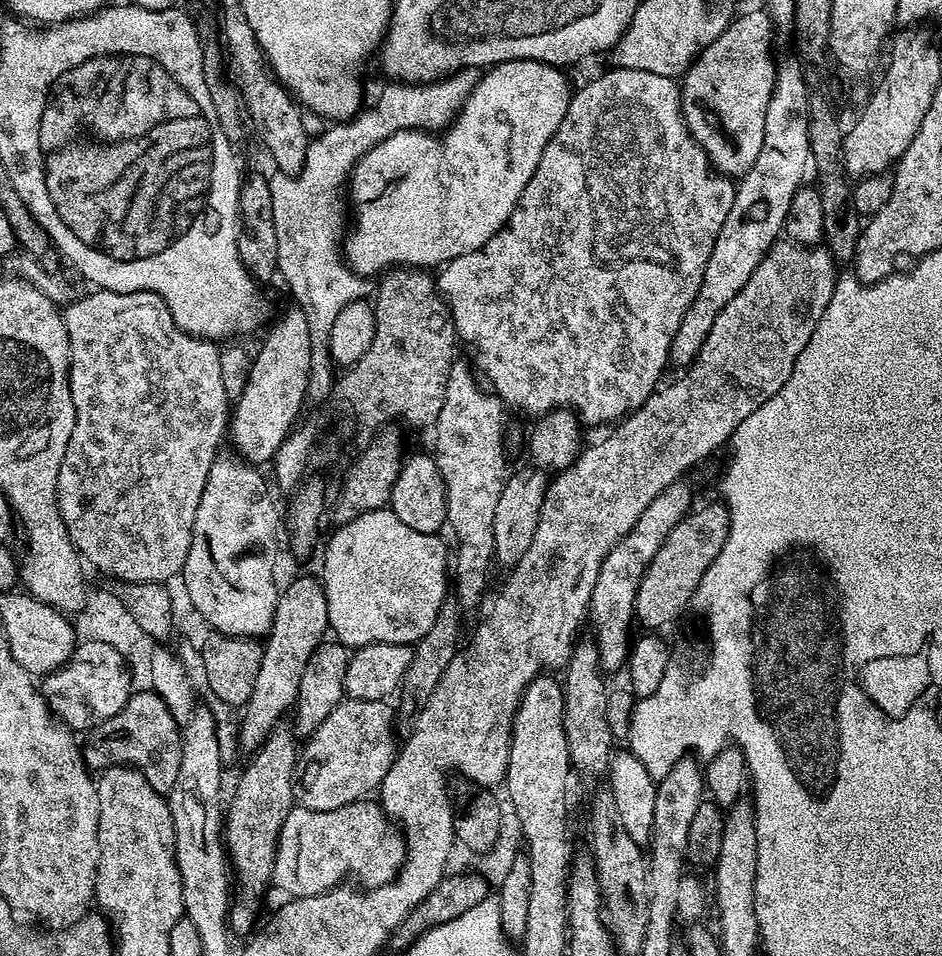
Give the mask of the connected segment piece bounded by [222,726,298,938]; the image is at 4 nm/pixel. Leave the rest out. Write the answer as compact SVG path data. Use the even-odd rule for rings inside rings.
M284 727L273 728L259 748L251 753L249 760L252 761L245 766L244 773L236 784L236 793L230 796L226 804L222 839L226 845L231 871L240 875L240 893L237 896L235 893L228 910L228 931L236 938L244 935L247 937L257 927L256 911L260 908L264 884L272 884L274 858L276 847L280 844L282 822L286 822L294 807L298 740L291 727Z

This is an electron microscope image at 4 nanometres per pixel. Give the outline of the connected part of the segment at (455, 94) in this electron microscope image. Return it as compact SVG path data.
M460 69L442 80L432 81L431 84L401 84L390 82L383 88L378 99L372 104L388 124L392 124L394 133L409 131L440 132L456 119L461 106L468 100L474 86L479 80L475 69Z

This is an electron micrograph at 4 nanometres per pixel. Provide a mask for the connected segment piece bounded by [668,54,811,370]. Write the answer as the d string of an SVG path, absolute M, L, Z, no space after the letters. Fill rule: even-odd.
M795 55L781 59L776 65L776 85L770 98L770 106L766 106L766 130L762 133L762 150L758 153L754 166L745 176L739 177L734 194L734 206L730 206L730 214L726 214L726 222L722 222L722 230L718 230L718 238L714 238L714 246L710 250L710 262L706 262L706 270L702 274L702 286L698 294L694 294L694 302L686 310L682 322L678 322L678 330L670 342L668 351L669 365L674 369L687 369L696 360L696 355L706 342L706 334L710 334L710 326L714 326L714 318L722 314L722 310L750 282L750 274L762 262L772 245L781 239L786 210L790 210L790 202L794 202L794 194L805 183L804 175L810 172L810 138L808 137L808 99L810 87L806 79L806 68Z

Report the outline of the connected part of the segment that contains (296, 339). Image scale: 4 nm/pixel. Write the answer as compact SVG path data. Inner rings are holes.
M290 306L275 320L276 317L267 329L264 345L252 356L252 369L242 394L230 408L230 444L232 440L240 458L253 466L267 465L275 457L284 439L301 419L300 408L305 407L310 370L310 333L306 314L297 306Z

